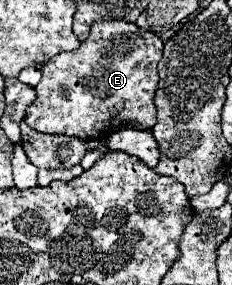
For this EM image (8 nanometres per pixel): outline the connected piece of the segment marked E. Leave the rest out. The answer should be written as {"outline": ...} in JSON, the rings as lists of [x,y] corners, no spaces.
{"outline":[[[104,20],[94,22],[86,40],[72,52],[60,52],[50,62],[42,66],[42,80],[38,82],[36,100],[26,110],[26,122],[46,134],[68,134],[78,136],[82,140],[94,138],[94,132],[102,132],[102,136],[110,136],[118,130],[118,126],[126,124],[124,120],[132,120],[138,128],[152,128],[156,124],[156,106],[154,94],[158,88],[158,72],[156,66],[162,58],[162,40],[154,32],[146,32],[136,24],[126,20]]]}

